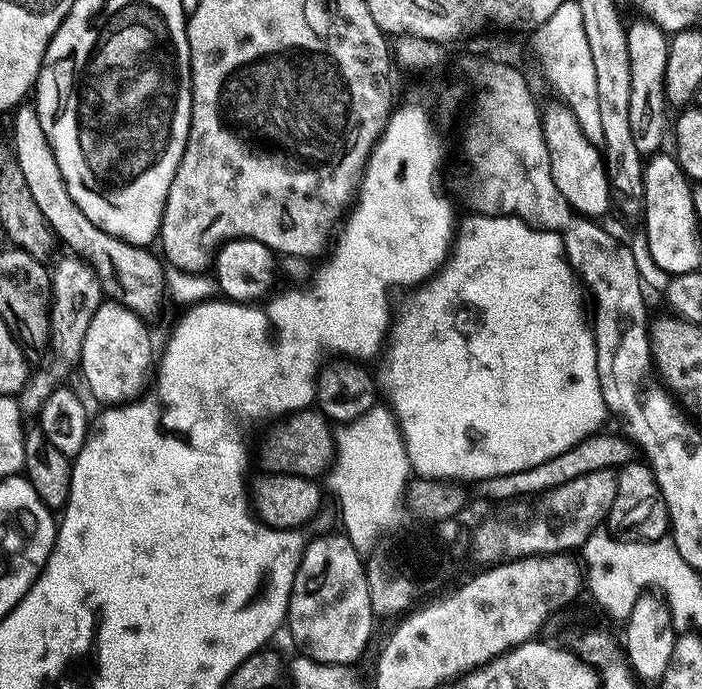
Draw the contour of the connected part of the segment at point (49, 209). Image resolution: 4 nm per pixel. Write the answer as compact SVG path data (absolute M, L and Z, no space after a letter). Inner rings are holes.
M20 106L15 109L12 120L12 144L16 147L14 159L17 169L26 180L34 203L42 210L42 215L52 228L52 232L61 245L68 247L69 253L91 265L92 272L99 277L101 285L108 286L113 280L119 303L135 312L141 318L149 318L160 308L160 303L166 300L166 285L164 283L165 269L160 268L162 260L147 247L138 244L128 244L116 236L106 234L70 198L60 177L58 166L52 157L52 148L48 139L42 134L41 123L35 107ZM16 116L16 117L15 117Z

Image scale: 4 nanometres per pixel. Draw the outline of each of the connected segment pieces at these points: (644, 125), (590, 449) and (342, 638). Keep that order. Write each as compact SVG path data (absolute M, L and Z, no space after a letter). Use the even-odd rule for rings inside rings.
M643 18L636 20L629 23L626 32L630 62L629 126L638 152L643 156L650 156L663 147L661 145L666 136L668 103L665 94L665 72L669 39L652 21Z
M601 430L592 436L582 438L570 450L562 450L562 454L554 454L554 458L541 462L538 466L530 466L530 470L518 470L518 474L498 474L494 478L482 478L475 481L476 496L480 500L512 500L515 496L536 496L547 494L553 488L566 482L574 482L582 474L590 474L593 470L610 468L619 469L621 466L633 463L634 445L627 436Z
M344 534L338 536L320 536L317 540L309 539L304 545L302 562L296 571L292 593L288 599L286 632L296 639L296 644L303 655L320 664L355 665L355 660L368 648L368 639L372 636L374 613L370 606L368 573L365 561L354 550Z

